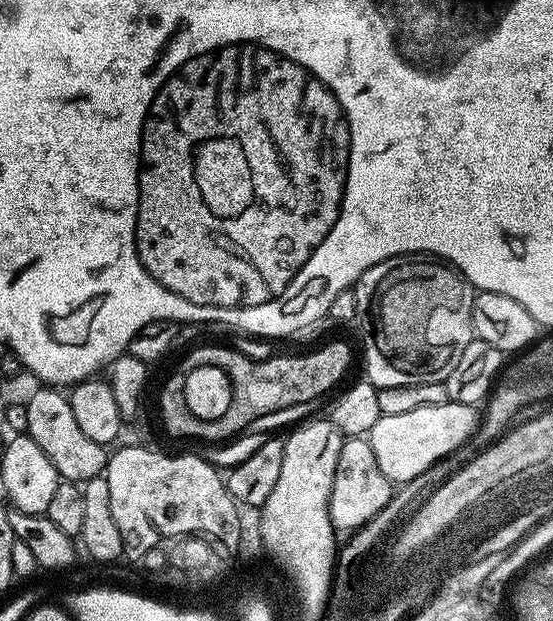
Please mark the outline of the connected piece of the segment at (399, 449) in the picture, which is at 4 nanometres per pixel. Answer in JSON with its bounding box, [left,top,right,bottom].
[367,403,479,485]

